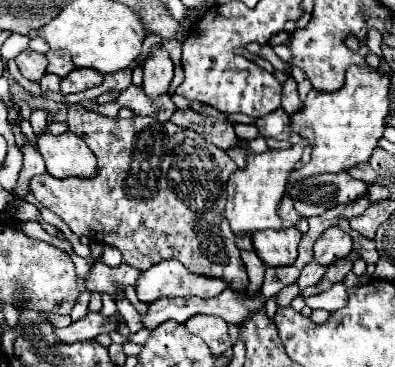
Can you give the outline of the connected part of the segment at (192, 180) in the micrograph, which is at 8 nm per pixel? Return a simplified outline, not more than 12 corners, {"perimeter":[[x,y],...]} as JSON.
{"perimeter":[[68,105],[94,179],[30,191],[140,271],[248,287],[236,163],[196,131]]}

